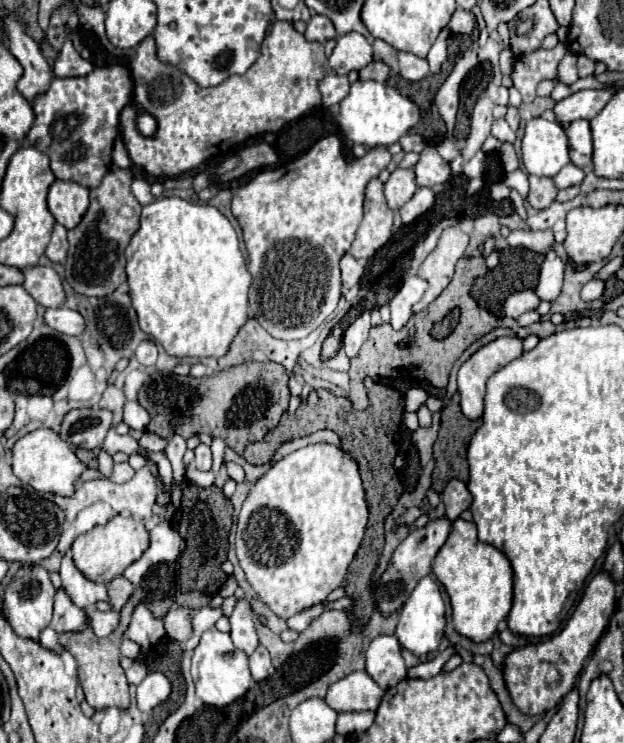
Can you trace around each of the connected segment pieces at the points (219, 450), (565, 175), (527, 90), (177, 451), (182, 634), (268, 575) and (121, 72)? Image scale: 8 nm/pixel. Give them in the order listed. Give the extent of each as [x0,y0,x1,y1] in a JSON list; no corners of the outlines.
[[212,438,226,466],[552,164,584,188],[512,44,568,102],[164,434,186,482],[162,606,194,642],[236,444,368,620],[28,66,134,188]]

